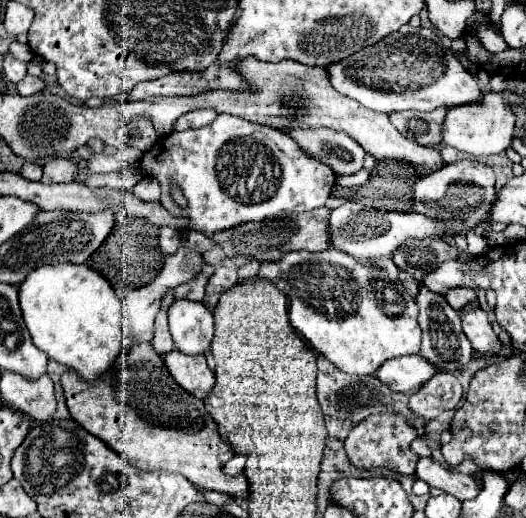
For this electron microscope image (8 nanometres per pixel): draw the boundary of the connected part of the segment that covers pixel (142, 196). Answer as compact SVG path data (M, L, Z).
M144 177L142 185L134 185L132 187L134 197L138 197L140 201L148 201L148 203L156 203L160 199L160 185L158 181L152 181L152 177Z

